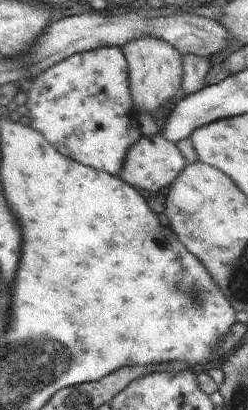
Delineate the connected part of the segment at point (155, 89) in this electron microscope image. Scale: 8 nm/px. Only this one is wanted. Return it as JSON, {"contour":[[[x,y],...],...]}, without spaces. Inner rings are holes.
{"contour":[[[141,36],[128,41],[122,48],[129,62],[130,94],[134,105],[140,112],[152,115],[182,88],[182,54],[167,41],[155,36]]]}

